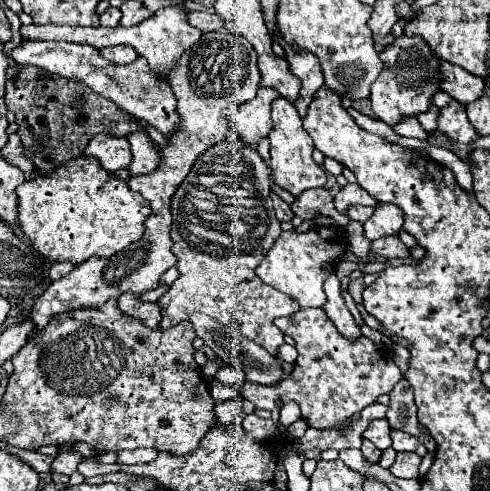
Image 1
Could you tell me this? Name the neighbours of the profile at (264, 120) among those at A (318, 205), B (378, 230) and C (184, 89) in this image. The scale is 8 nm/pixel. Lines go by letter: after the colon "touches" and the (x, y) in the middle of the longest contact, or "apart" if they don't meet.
A: apart
B: apart
C: touches (244, 102)

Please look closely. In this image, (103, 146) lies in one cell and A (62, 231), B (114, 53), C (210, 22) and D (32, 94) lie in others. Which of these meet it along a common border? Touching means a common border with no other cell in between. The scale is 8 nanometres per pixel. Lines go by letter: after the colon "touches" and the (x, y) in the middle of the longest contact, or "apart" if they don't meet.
A: touches (99, 163)
B: apart
C: apart
D: touches (104, 135)

